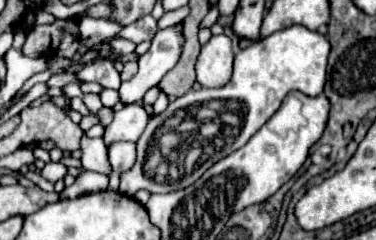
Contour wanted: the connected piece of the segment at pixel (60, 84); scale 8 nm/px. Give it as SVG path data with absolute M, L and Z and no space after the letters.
M64 72L64 74L56 74L56 76L52 76L50 80L48 80L48 86L50 86L50 92L48 92L48 96L62 96L62 98L66 98L66 94L62 92L62 88L66 86L66 84L70 84L70 82L74 82L74 84L84 84L78 76L76 76L76 72Z

